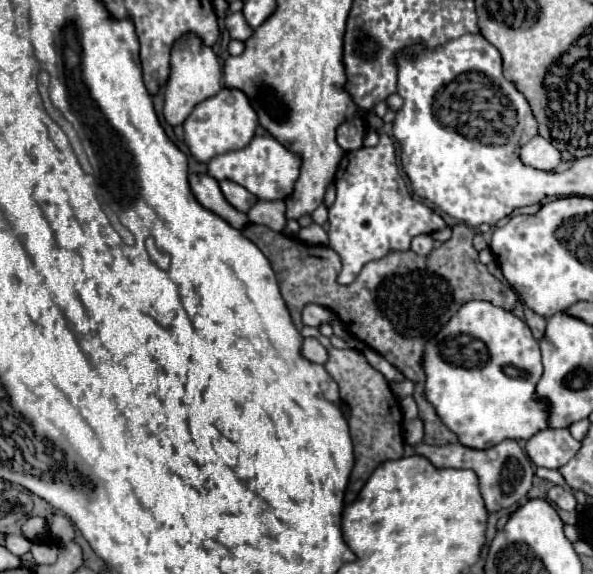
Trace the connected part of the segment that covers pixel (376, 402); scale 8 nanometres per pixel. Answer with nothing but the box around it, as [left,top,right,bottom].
[302,326,404,504]

